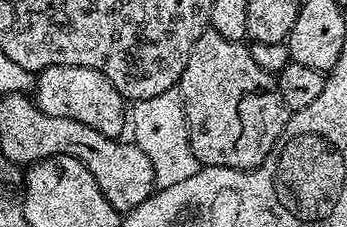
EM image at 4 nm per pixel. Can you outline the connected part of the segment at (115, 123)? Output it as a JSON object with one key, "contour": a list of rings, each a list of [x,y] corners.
{"contour":[[[52,66],[40,71],[36,78],[35,101],[39,109],[51,116],[79,120],[79,124],[87,124],[87,128],[95,128],[95,132],[103,132],[108,138],[122,137],[121,129],[127,126],[127,99],[103,72],[82,66]]]}

